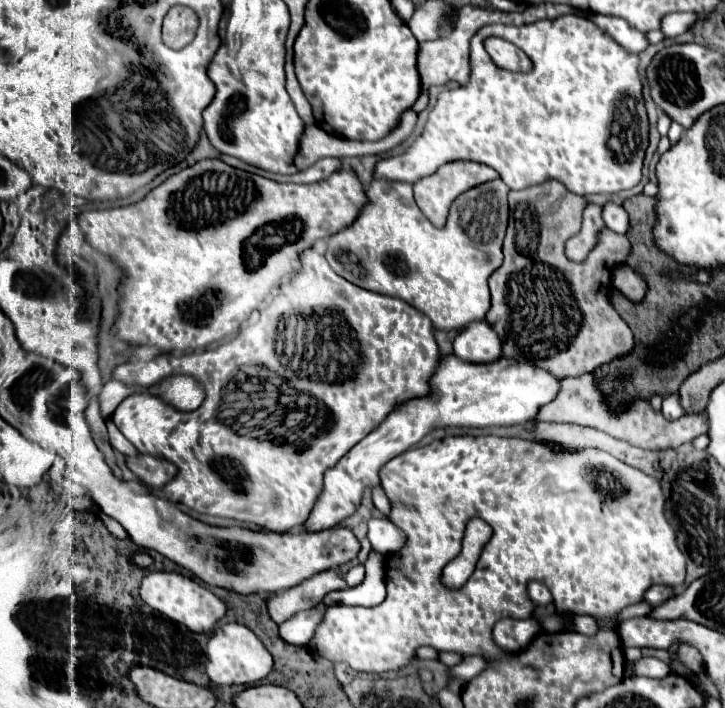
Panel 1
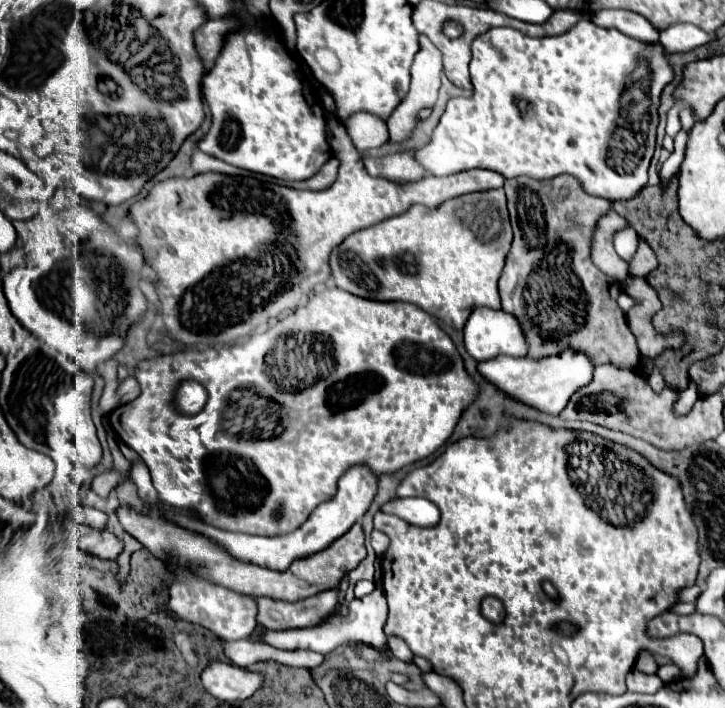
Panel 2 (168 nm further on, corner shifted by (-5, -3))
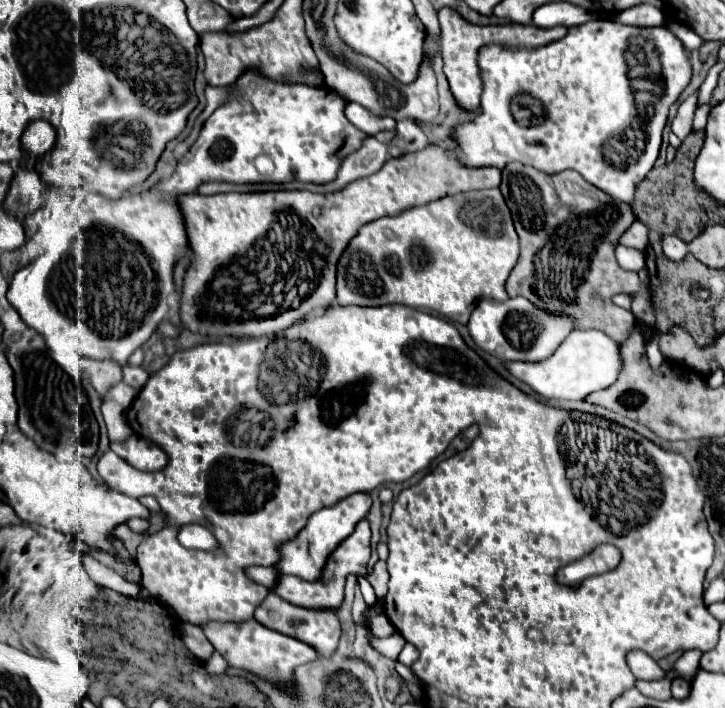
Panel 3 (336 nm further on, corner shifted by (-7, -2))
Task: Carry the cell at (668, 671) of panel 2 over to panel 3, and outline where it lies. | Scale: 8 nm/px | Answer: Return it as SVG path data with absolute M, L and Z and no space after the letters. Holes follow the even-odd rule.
M699 650L683 652L683 656L679 656L679 660L673 664L673 672L675 672L679 678L691 682L693 676L695 676L695 672L699 670L701 654L703 654L703 652L699 652Z

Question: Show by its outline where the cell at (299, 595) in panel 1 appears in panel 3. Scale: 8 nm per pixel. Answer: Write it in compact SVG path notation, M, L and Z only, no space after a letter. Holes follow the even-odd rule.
M269 592L269 596L261 602L261 606L255 610L255 620L261 622L263 626L269 626L271 630L277 630L281 634L293 636L301 642L313 644L313 648L319 652L319 656L333 656L339 636L341 636L341 626L339 626L339 618L335 612L329 610L321 610L321 612L313 612L309 608L297 608L295 604L289 604L287 600L281 600L277 594Z

